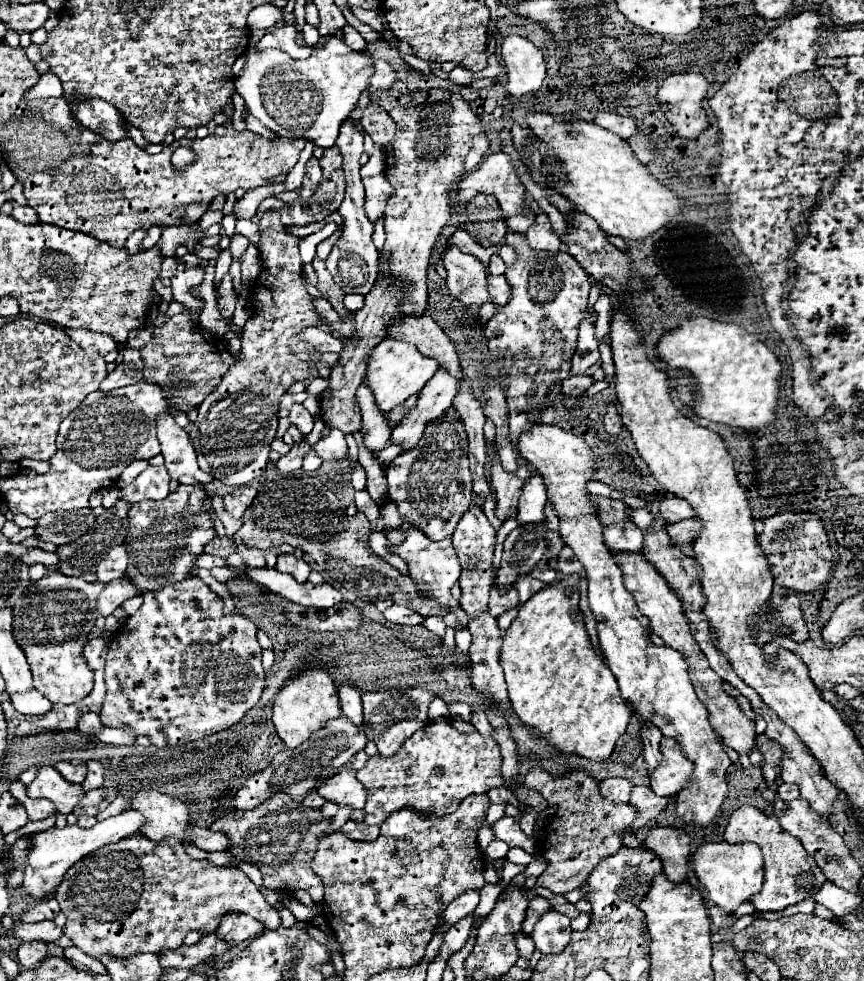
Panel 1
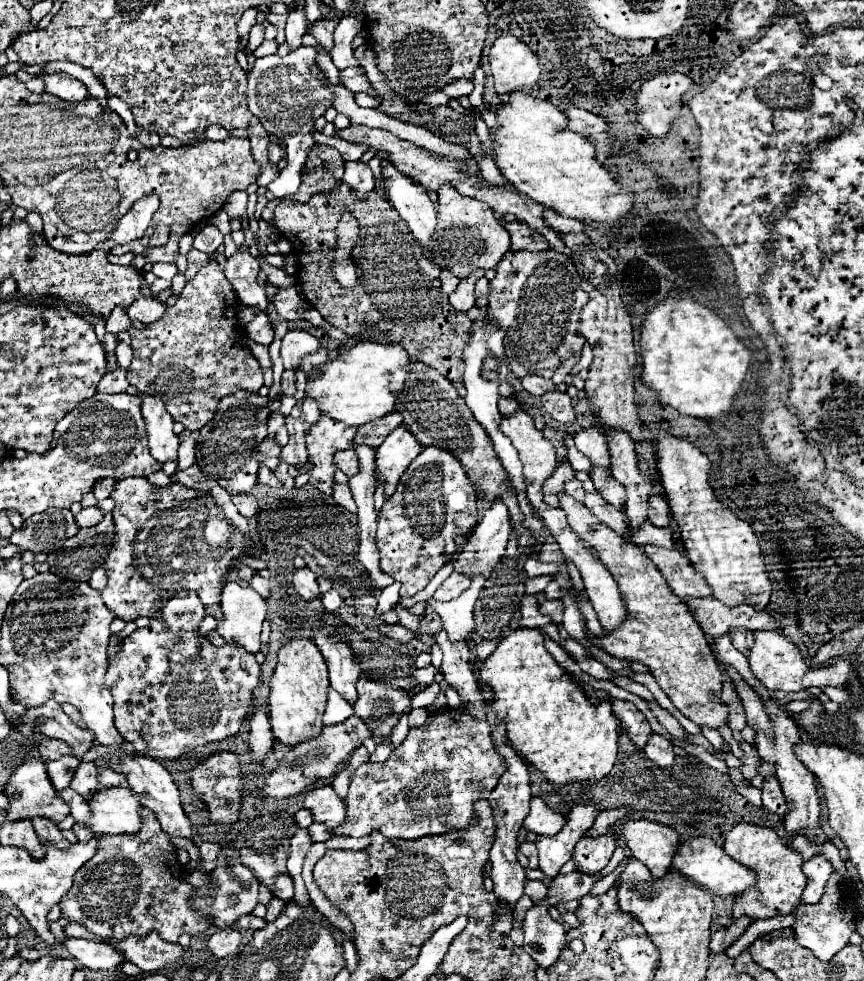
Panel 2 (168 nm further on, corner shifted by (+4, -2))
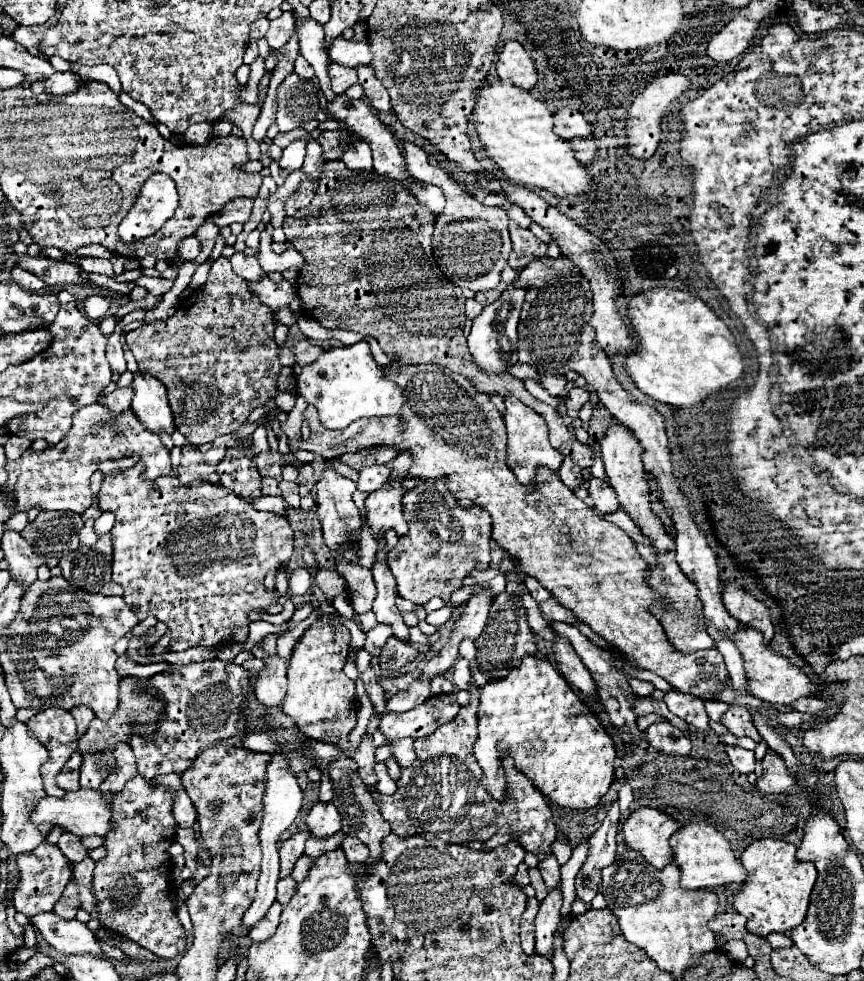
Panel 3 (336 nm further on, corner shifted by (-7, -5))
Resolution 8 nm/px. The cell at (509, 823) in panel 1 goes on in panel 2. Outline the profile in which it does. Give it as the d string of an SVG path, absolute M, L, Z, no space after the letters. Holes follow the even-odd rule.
M524 842L520 846L520 852L530 860L530 868L538 868L538 850L534 842Z

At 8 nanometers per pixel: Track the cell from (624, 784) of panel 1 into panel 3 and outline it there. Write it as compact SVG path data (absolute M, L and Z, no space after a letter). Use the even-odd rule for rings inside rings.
M561 885L549 891L545 901L539 907L539 913L535 917L535 927L537 927L537 953L549 957L553 953L553 931L561 923Z

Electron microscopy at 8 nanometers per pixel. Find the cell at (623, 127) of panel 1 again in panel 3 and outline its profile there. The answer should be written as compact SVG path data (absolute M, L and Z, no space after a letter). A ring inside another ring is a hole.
M565 107L555 113L555 133L563 139L589 137L593 133L593 125L583 117L583 113Z

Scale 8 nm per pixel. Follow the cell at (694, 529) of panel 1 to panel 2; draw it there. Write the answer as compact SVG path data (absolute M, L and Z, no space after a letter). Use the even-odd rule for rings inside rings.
M646 520L646 524L640 526L640 530L630 530L628 538L632 544L638 544L638 546L646 546L646 544L660 546L660 548L674 548L676 546L674 532L670 528L658 528L654 524L650 524L648 520Z

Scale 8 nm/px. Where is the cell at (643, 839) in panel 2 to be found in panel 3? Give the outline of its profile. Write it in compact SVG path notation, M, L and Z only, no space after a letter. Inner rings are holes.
M641 807L631 813L629 819L625 819L621 831L627 847L639 851L655 869L663 869L673 861L669 839L679 831L679 825L669 815L657 809Z

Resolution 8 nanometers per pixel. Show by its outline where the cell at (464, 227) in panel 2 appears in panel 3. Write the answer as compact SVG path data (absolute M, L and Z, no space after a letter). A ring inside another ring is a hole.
M407 141L403 143L403 149L403 157L411 175L415 175L415 179L419 181L437 185L447 199L443 213L439 215L439 219L435 219L433 231L433 255L437 259L439 269L451 283L455 283L461 289L495 289L501 281L501 271L503 267L507 267L507 259L513 251L505 211L501 207L487 207L479 203L473 195L465 193L457 183L449 181L445 171L429 165L427 153L421 147Z

